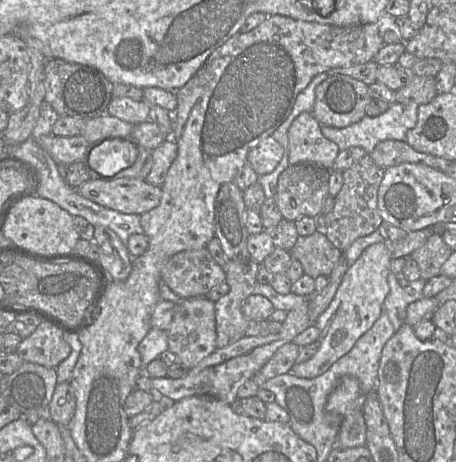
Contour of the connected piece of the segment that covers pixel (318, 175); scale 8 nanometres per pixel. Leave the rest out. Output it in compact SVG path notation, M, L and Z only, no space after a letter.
M310 163L289 165L279 176L274 196L285 220L317 217L329 195L331 169Z

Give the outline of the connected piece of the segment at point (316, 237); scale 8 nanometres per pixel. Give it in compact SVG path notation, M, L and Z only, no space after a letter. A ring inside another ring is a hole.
M318 231L309 236L299 236L289 252L292 259L301 262L304 274L313 279L329 277L343 253Z

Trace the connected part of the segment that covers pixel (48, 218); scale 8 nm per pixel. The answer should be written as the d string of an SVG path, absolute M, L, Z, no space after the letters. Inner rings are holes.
M38 195L24 198L10 209L2 233L16 248L49 258L75 255L72 251L80 239L74 216Z

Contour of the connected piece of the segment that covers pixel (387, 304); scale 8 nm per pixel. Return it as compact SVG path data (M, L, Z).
M389 273L389 293L383 303L383 312L388 315L394 333L405 323L408 305L423 298L425 283L424 279L419 278L410 282L406 287L402 287L399 285L396 275Z

